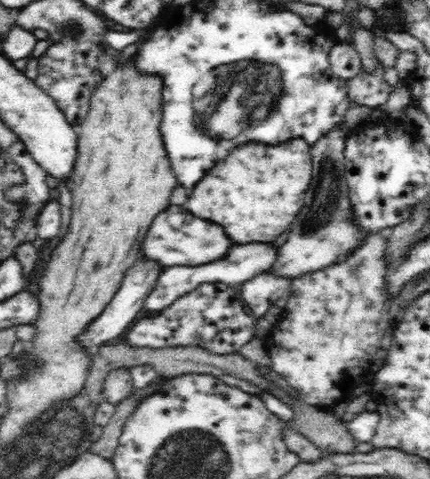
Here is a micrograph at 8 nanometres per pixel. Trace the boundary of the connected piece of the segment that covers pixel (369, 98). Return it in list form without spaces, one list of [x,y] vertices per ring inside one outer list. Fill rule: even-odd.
[[[378,61],[372,73],[360,70],[354,78],[346,80],[345,86],[349,90],[350,102],[369,106],[373,109],[380,108],[387,100],[392,86],[383,79],[385,67]]]

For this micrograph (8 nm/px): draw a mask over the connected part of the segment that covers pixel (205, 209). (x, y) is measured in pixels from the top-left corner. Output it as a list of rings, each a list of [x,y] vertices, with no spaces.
[[[302,138],[266,146],[248,142],[234,148],[198,182],[184,202],[194,216],[216,222],[236,244],[272,242],[288,230],[302,208],[304,192],[310,186],[310,146]]]

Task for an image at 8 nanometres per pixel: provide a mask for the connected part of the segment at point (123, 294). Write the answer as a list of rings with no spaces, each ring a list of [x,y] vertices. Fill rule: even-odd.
[[[140,256],[138,262],[126,271],[124,280],[120,283],[107,307],[92,322],[89,322],[87,327],[77,336],[77,344],[82,348],[95,351],[108,340],[118,338],[136,320],[136,316],[139,316],[140,312],[145,312],[143,308],[144,301],[153,291],[162,268],[158,263],[147,261],[146,258]]]

